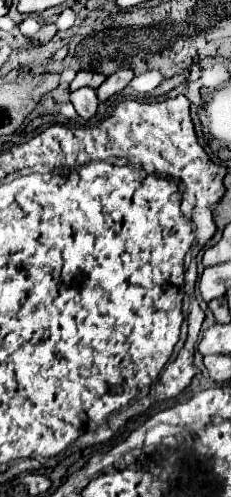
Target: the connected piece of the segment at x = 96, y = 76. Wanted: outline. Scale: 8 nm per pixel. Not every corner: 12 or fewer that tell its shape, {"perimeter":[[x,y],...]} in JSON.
{"perimeter":[[77,73],[71,83],[71,91],[81,87],[99,89],[107,77],[101,73]]}

